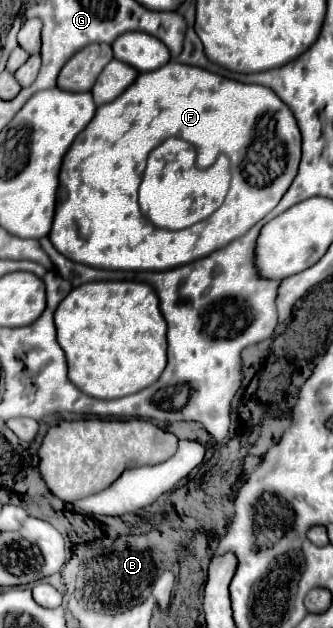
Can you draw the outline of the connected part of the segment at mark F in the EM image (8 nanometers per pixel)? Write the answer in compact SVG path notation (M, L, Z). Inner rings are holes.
M168 62L154 72L142 72L138 80L126 92L122 92L122 96L118 96L118 100L102 104L90 124L76 136L72 148L62 160L58 176L60 186L56 192L56 214L48 238L54 248L68 260L94 268L170 270L184 266L240 238L280 202L298 172L300 142L302 138L294 114L270 88L228 80L204 68ZM170 136L182 138L196 148L198 168L212 166L218 154L226 154L232 168L232 186L224 204L208 220L198 222L182 232L166 232L154 228L142 218L138 208L138 186L146 158L156 148L156 144Z

